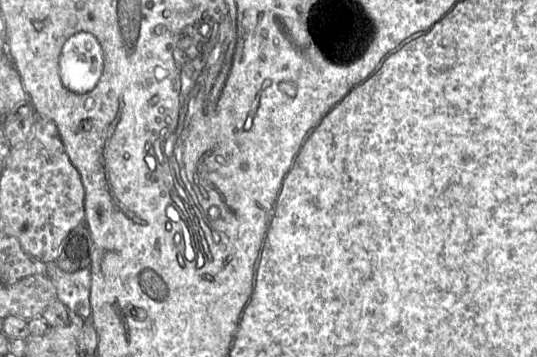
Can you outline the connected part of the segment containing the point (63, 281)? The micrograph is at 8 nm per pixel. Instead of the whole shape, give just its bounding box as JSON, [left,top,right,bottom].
[46,263,92,320]

